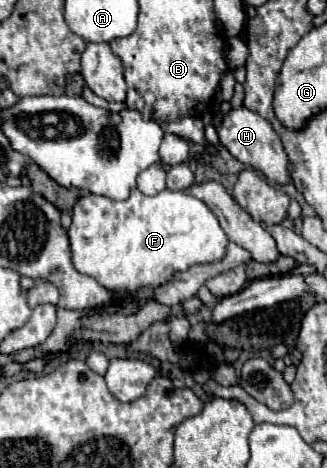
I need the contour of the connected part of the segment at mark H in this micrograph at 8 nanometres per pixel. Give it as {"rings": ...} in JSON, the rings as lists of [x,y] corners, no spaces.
{"rings":[[[245,106],[239,110],[231,110],[221,122],[219,140],[239,162],[251,164],[255,170],[261,170],[271,182],[275,182],[275,184],[289,184],[291,182],[289,158],[287,158],[287,152],[281,144],[281,138],[271,128],[271,124],[267,120],[263,120],[259,114],[247,110]]]}

